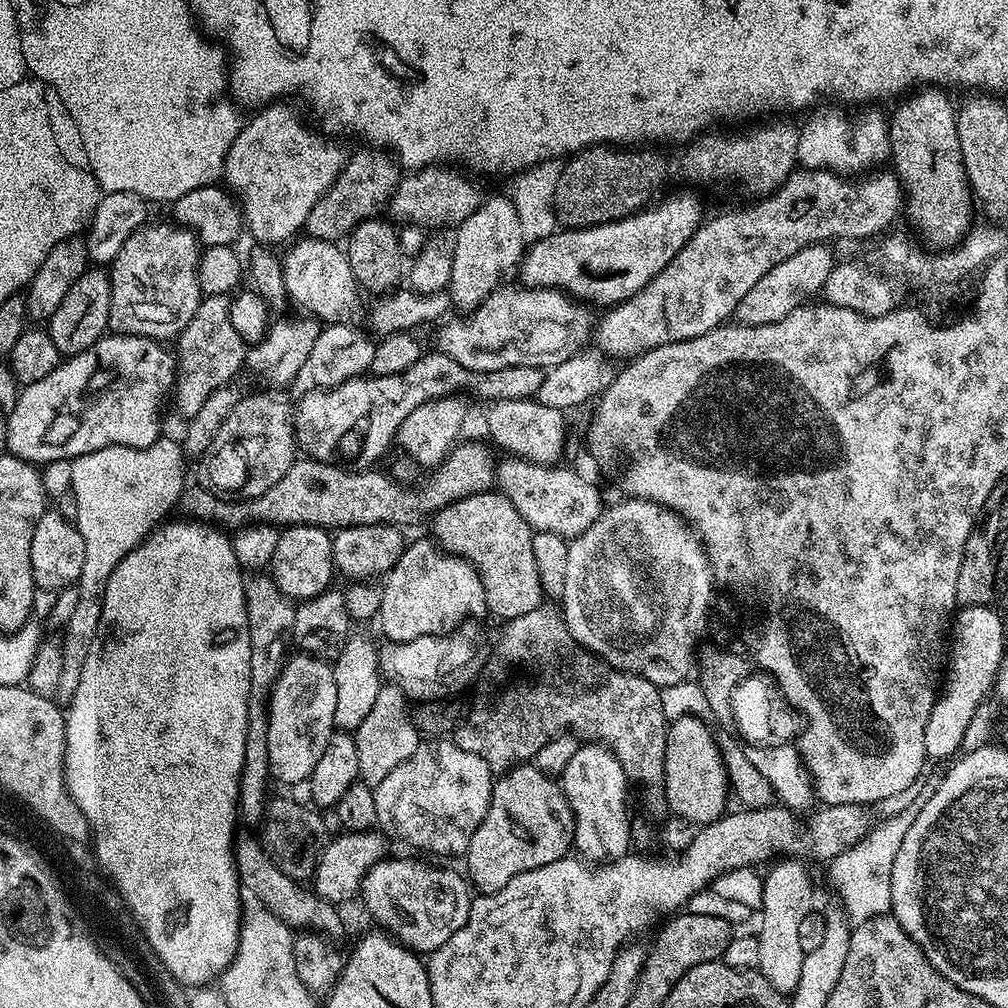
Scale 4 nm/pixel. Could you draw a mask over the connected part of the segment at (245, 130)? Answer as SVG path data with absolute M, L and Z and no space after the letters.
M280 100L257 111L253 115L255 117L249 124L247 121L234 138L224 163L223 183L238 201L239 209L243 213L243 227L247 235L253 236L252 240L257 245L277 246L283 240L291 241L297 235L295 232L304 228L306 218L310 218L310 210L314 210L326 190L330 190L330 186L343 170L346 159L346 152L334 141L311 132L304 125L299 112L288 104L291 103Z

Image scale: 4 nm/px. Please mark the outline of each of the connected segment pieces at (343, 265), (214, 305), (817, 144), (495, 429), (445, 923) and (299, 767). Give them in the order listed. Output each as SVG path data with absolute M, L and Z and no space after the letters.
M309 236L297 239L282 258L283 278L288 297L311 317L329 324L357 325L360 320L362 297L359 284L353 276L347 253L333 241Z
M228 296L203 297L191 322L177 337L176 361L178 365L176 386L188 394L205 396L229 385L245 365L245 343L234 330L230 320Z
M870 106L863 109L862 115L856 118L846 116L842 111L838 110L822 110L819 109L811 116L806 126L800 128L800 141L798 142L798 154L796 155L799 167L809 172L835 172L837 174L856 174L852 172L864 172L875 169L877 166L889 159L892 147L890 146L890 138L888 137L888 118L886 114L882 114L879 107Z
M504 399L489 405L486 426L491 438L513 457L534 464L555 465L563 450L566 434L564 432L563 411L549 408L533 399Z
M385 858L376 863L370 871L361 880L360 898L363 898L364 904L369 914L379 923L385 931L388 931L403 946L418 954L430 954L442 946L454 934L466 924L466 918L469 917L471 908L471 895L467 885L454 872L448 872L434 866L430 866L418 860L408 858Z
M307 653L291 655L270 690L268 708L268 752L271 777L286 784L305 783L326 750L334 725L337 686L333 667Z

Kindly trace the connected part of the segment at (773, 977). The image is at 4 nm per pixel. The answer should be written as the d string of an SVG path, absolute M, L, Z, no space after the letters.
M796 858L781 859L765 875L763 904L760 909L758 970L785 996L794 992L800 980L806 945L802 942L802 928L814 906L814 886L807 870Z

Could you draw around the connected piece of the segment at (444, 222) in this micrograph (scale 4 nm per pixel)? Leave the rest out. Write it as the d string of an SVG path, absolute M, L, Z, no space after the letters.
M429 166L411 173L406 182L401 182L388 201L387 211L392 211L391 219L400 220L401 225L419 225L424 230L430 228L455 229L466 221L470 214L478 210L486 199L486 192L480 189L476 180L471 180L456 166Z

